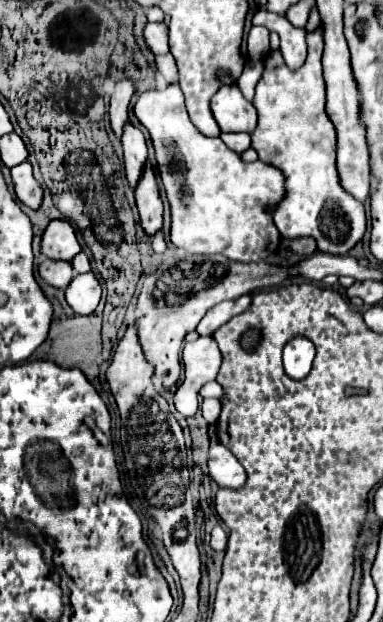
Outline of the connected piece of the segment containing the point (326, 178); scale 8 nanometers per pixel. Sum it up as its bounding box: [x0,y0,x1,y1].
[251,30,365,254]

